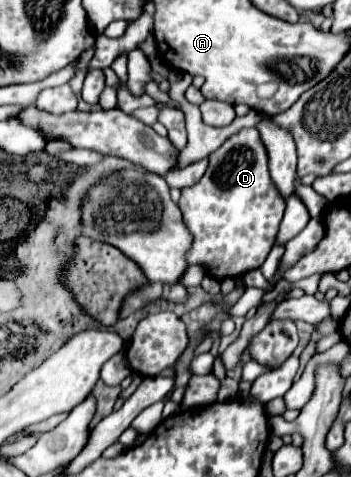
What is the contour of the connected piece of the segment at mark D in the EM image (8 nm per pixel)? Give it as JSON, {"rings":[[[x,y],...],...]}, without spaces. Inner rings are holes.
{"rings":[[[241,128],[209,156],[211,162],[203,178],[181,190],[179,208],[193,236],[187,264],[199,264],[217,282],[261,268],[275,244],[285,200],[269,176],[265,154],[259,132]]]}

